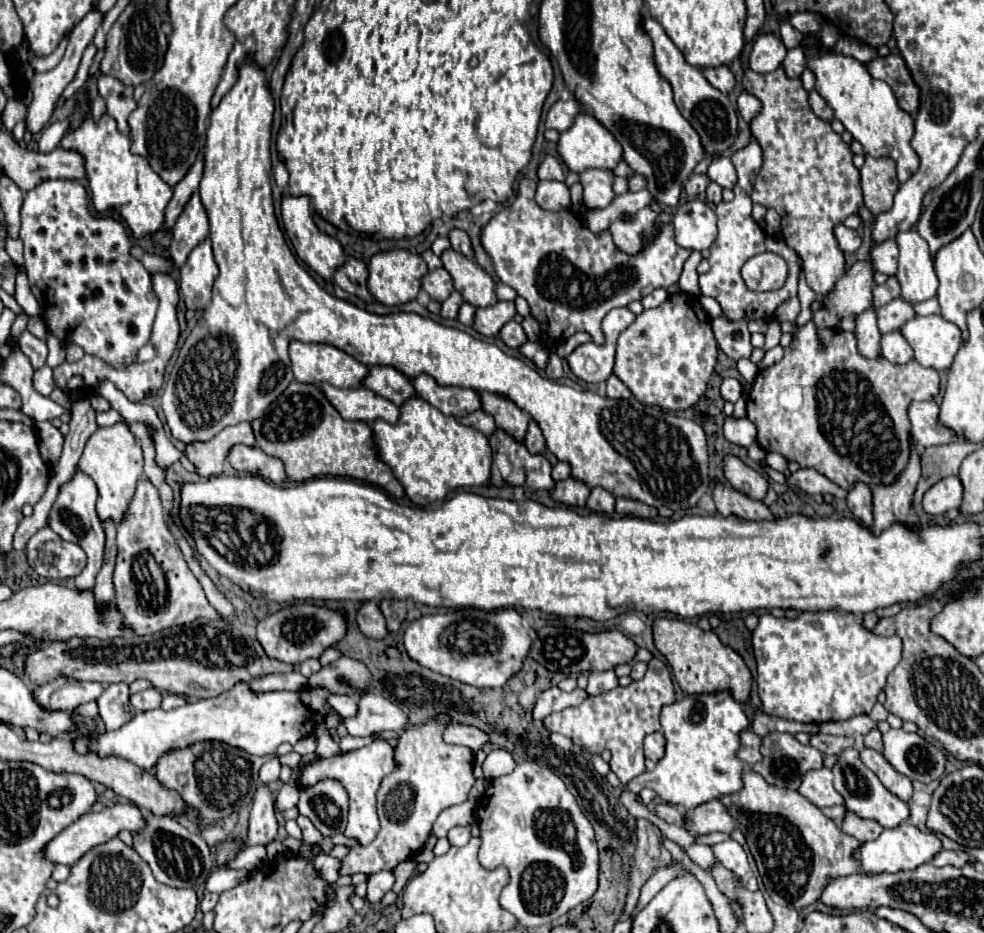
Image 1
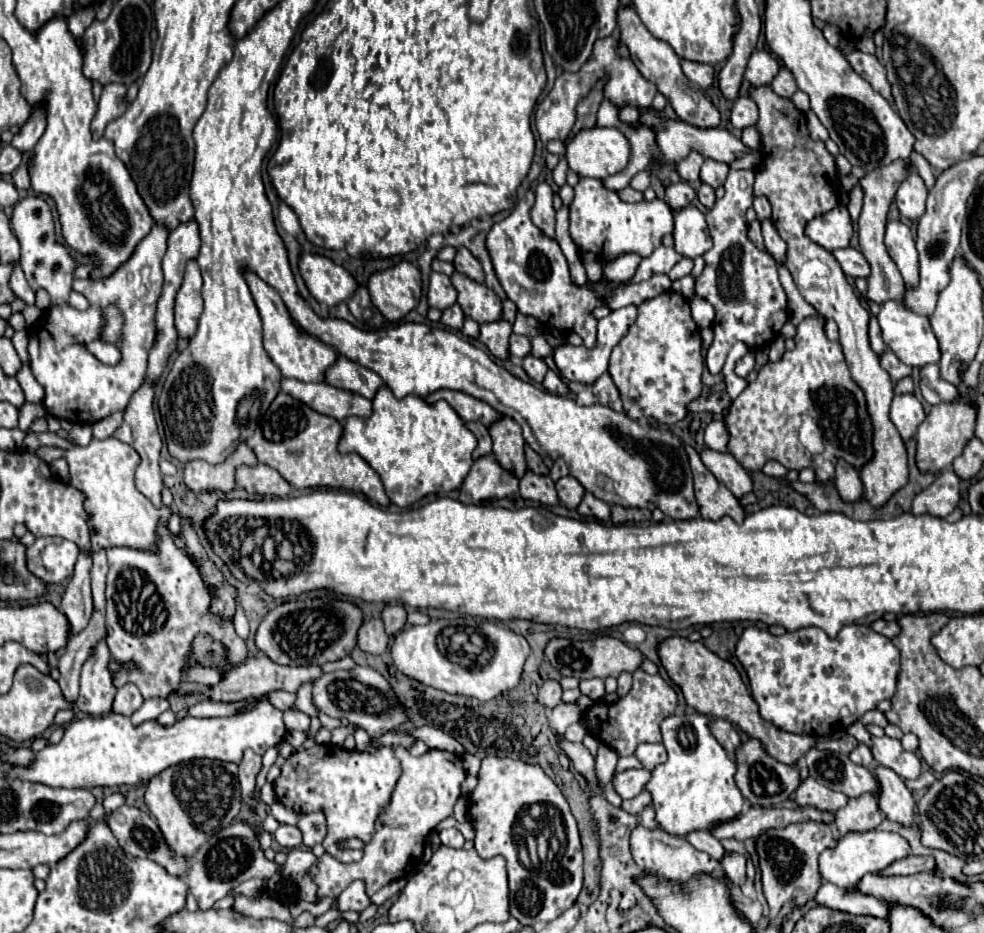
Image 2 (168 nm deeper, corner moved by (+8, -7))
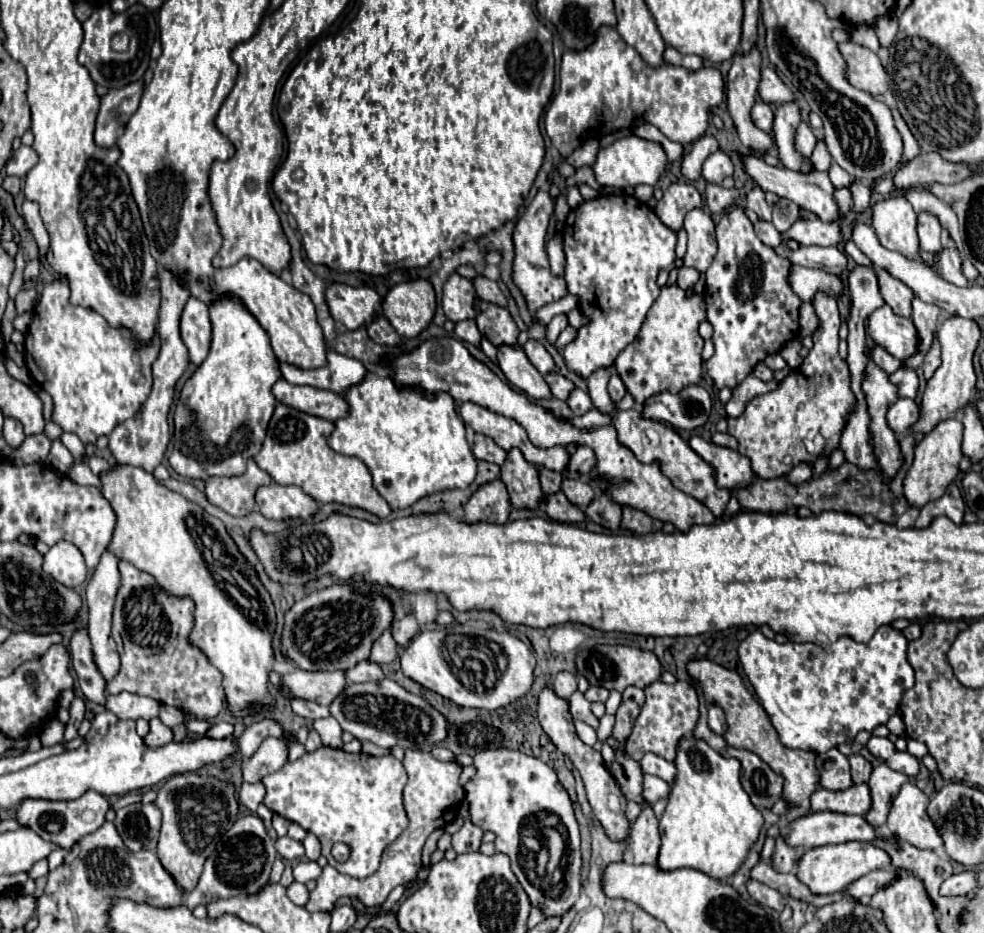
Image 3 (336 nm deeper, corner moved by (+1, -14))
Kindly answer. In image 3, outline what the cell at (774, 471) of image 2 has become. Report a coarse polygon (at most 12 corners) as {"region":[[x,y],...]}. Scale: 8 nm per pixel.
{"region":[[799,463],[791,469],[787,479],[803,483],[813,475],[811,463]]}

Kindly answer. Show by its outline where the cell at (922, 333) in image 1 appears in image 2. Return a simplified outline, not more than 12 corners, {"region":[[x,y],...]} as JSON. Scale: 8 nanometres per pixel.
{"region":[[898,302],[878,312],[886,346],[908,366],[938,364],[930,322]]}

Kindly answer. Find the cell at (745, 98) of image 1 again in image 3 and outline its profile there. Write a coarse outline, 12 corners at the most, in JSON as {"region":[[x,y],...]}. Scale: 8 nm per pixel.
{"region":[[755,103],[753,123],[761,131],[771,131],[773,109],[767,103]]}

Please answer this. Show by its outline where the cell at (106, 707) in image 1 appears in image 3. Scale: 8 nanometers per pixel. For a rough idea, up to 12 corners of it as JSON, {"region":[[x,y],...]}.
{"region":[[101,555],[87,583],[89,639],[109,681],[117,675],[111,613],[119,557]]}

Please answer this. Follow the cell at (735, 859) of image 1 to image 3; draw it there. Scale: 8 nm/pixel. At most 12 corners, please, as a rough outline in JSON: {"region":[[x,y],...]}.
{"region":[[749,881],[749,895],[763,907],[783,911],[783,895],[759,881]]}

